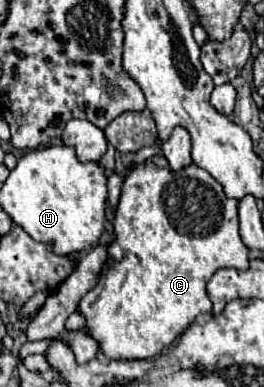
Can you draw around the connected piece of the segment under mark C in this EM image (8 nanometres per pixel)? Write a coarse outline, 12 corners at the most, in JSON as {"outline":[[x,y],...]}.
{"outline":[[200,166],[128,168],[78,312],[112,360],[158,356],[248,268]]}

